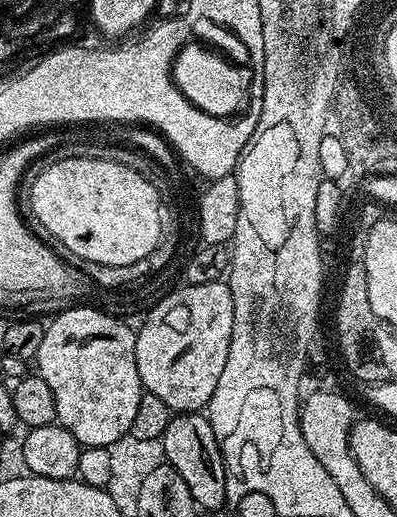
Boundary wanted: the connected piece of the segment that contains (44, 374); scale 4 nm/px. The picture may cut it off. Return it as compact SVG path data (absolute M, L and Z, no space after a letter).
M68 309L65 313L60 313L51 322L45 324L44 334L42 335L42 347L38 347L38 355L34 359L35 372L50 386L50 391L54 391L54 407L56 408L56 421L63 429L70 431L74 439L81 445L87 447L107 447L112 445L116 440L122 439L123 436L131 434L134 415L138 412L138 403L142 386L140 376L138 375L138 363L136 362L136 334L129 327L124 325L119 316L111 317L108 313L103 313L100 309Z

